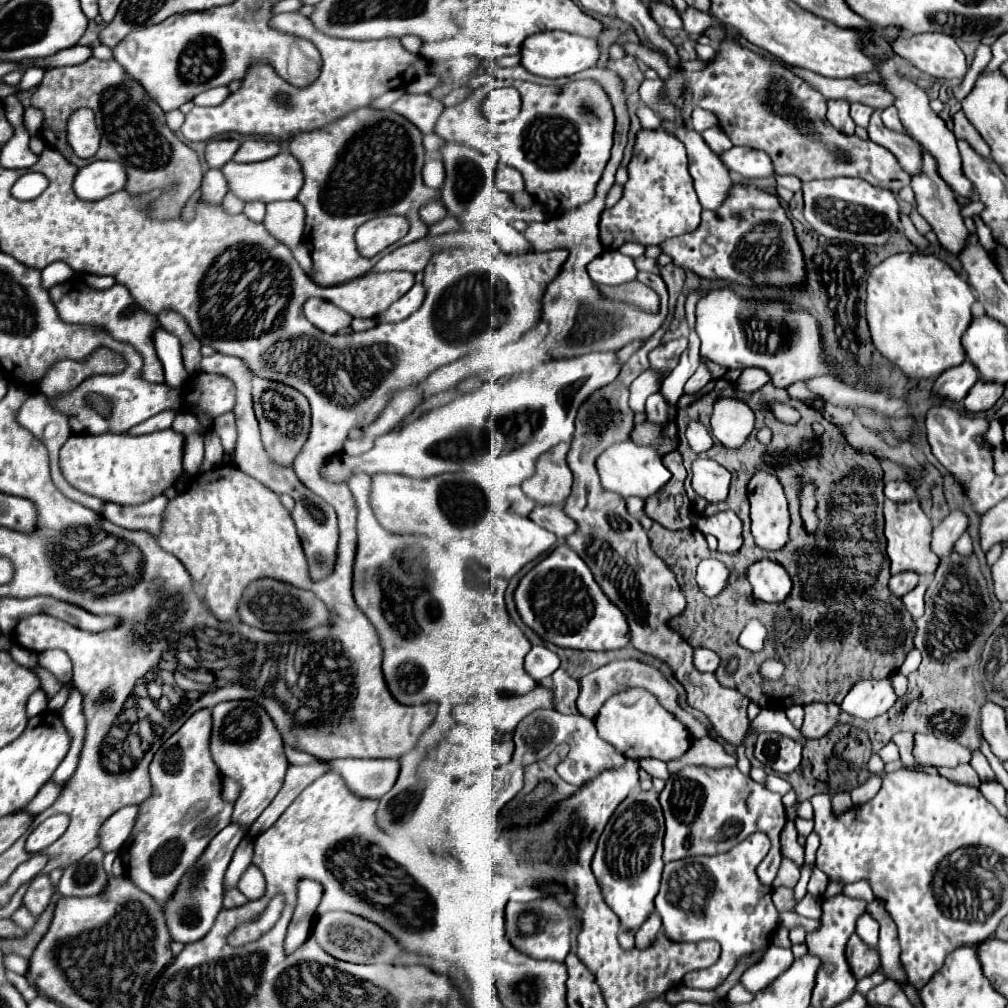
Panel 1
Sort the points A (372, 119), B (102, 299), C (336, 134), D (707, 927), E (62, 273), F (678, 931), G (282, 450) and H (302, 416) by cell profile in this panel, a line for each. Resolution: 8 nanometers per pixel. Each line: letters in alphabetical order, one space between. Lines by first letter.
A C
B
D F
E
G H

